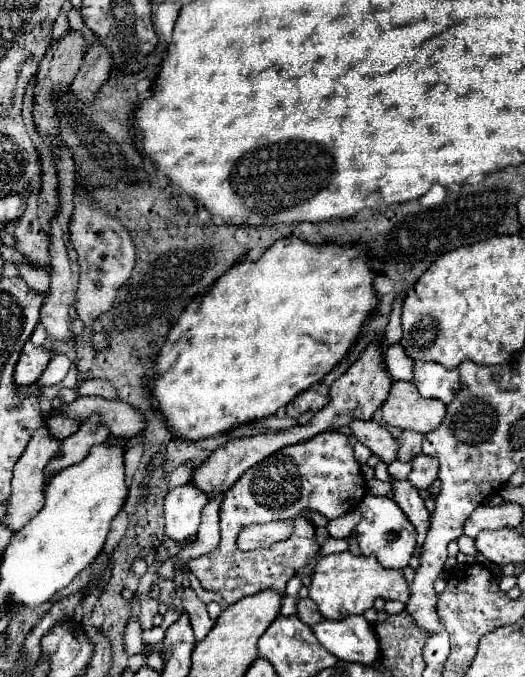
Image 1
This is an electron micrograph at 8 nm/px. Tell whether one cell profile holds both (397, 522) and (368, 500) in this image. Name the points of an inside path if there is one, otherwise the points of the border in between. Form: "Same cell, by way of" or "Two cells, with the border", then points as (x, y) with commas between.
Same cell, by way of (383, 510)

